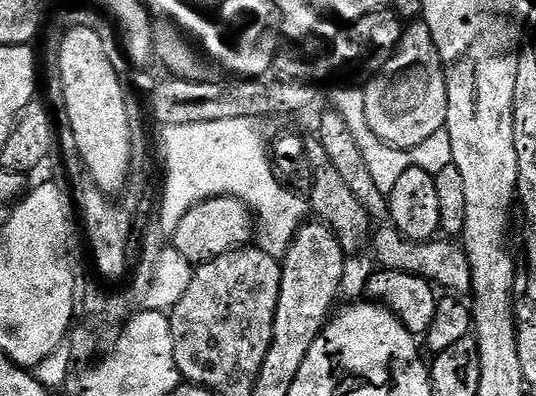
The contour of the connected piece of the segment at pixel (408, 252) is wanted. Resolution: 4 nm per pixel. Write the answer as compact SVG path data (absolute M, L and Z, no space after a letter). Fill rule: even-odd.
M392 224L378 226L373 233L373 245L374 241L375 261L379 264L376 266L384 270L416 273L418 277L430 281L443 291L454 291L459 295L471 293L471 268L462 244L452 243L447 239L418 242L410 237L404 237Z

